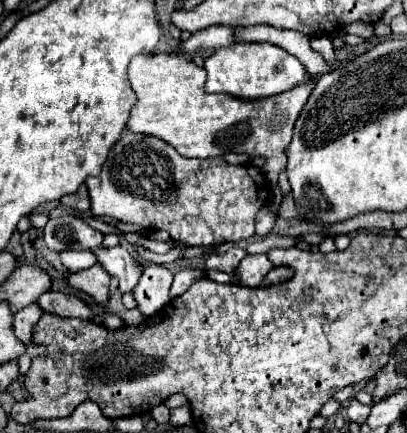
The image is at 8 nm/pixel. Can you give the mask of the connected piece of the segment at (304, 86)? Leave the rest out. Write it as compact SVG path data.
M149 53L149 55L137 55L131 59L129 83L137 95L137 105L133 107L129 123L127 123L129 131L155 135L155 137L167 141L169 145L173 145L185 157L205 159L205 157L217 157L217 155L225 155L225 153L247 153L249 157L263 157L265 159L263 175L271 187L277 187L277 179L287 163L283 151L291 141L295 119L299 117L305 101L309 99L315 79L303 81L301 85L297 85L281 95L245 101L245 99L237 99L233 95L205 93L205 89L203 89L205 69L197 67L193 61L183 59L183 57L179 59L179 55L175 55L175 53L171 53L171 55L169 53Z

